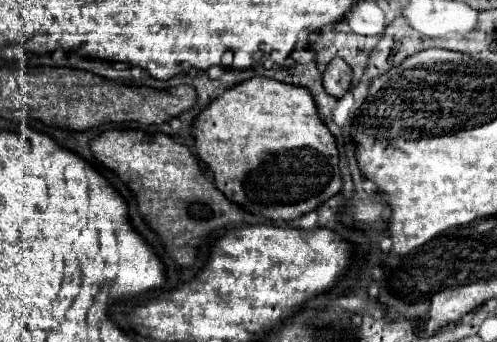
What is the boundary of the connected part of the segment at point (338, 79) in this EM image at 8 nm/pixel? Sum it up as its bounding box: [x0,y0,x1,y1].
[322,59,352,97]

